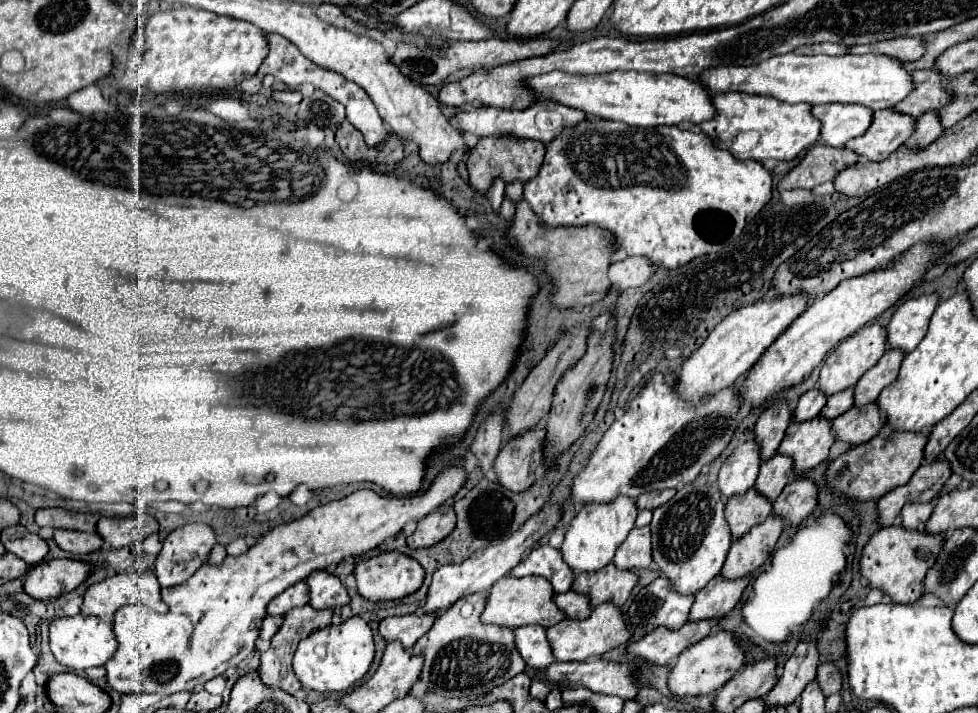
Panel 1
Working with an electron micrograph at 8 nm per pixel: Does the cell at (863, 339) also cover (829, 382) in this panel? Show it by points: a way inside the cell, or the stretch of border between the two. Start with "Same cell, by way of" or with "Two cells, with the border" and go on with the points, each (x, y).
Same cell, by way of (854, 342), (840, 369)

